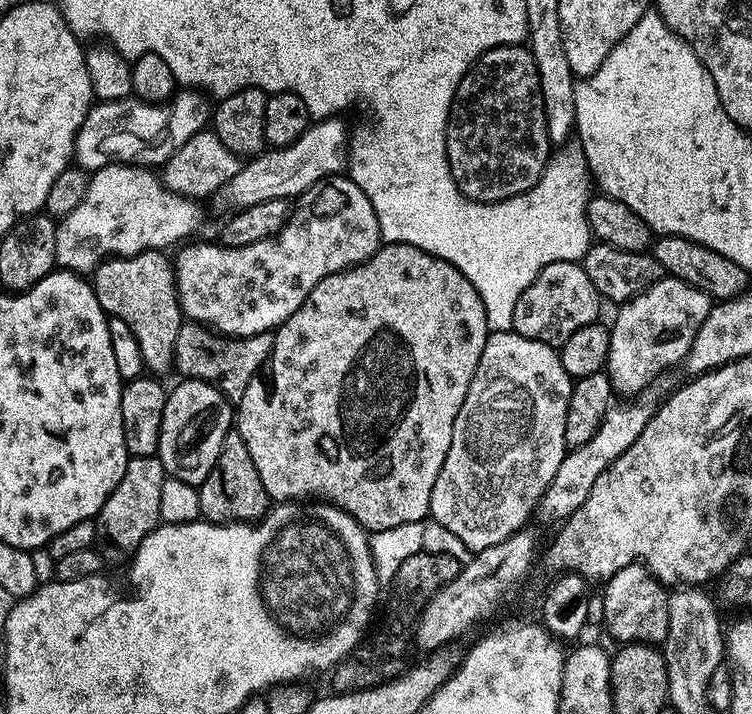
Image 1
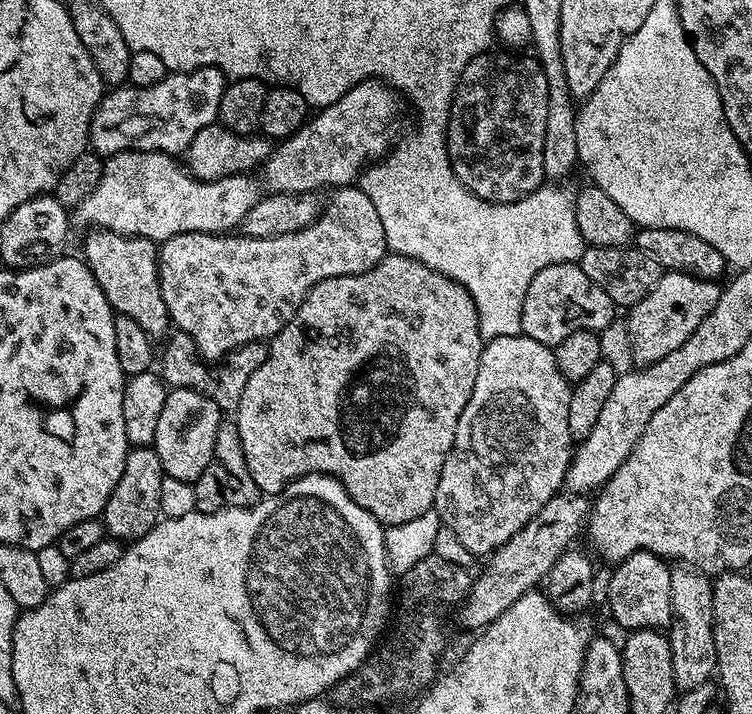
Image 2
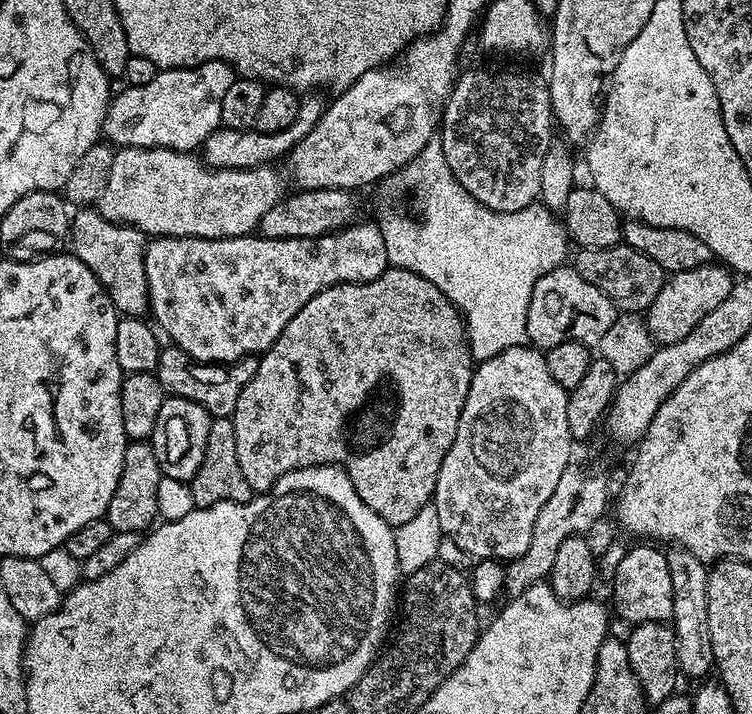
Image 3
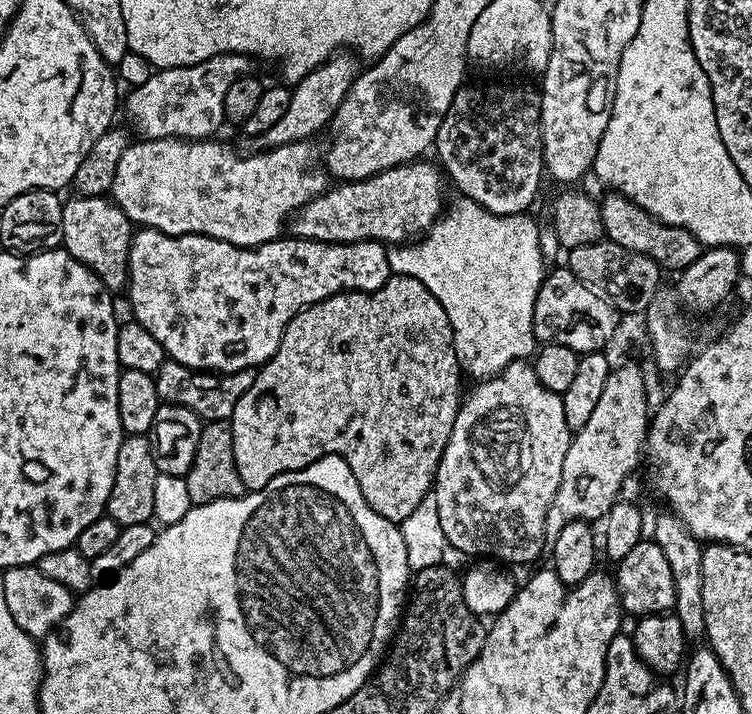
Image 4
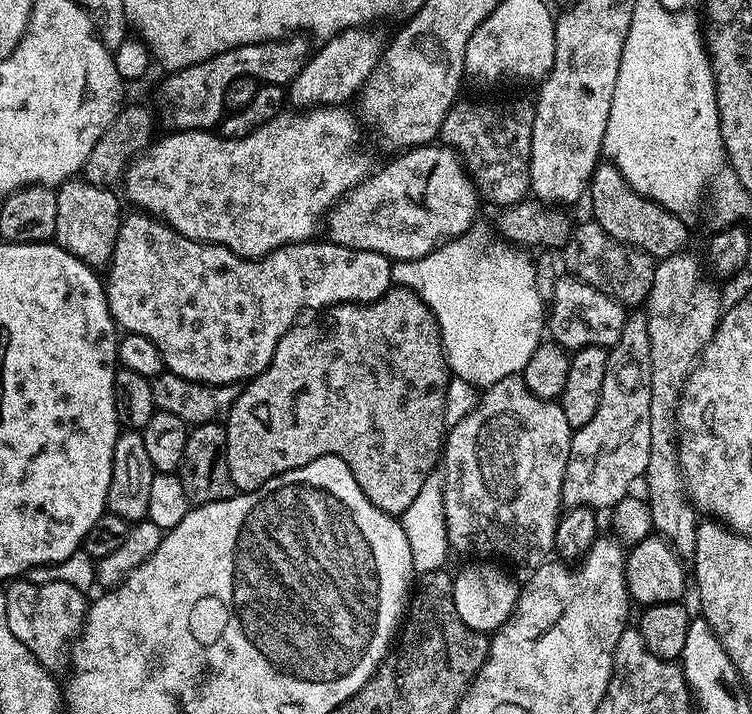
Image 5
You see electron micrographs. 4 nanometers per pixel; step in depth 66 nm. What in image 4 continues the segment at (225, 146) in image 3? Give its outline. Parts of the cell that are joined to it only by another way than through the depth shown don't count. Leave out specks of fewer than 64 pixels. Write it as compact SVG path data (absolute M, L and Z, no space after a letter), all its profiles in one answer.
M352 54L334 55L325 64L320 64L314 70L310 70L306 78L295 81L286 114L282 114L282 118L274 122L274 126L270 126L270 130L266 130L261 136L251 137L250 144L253 144L251 147L263 150L286 146L299 140L311 141L315 132L320 132L323 128L325 131L335 118L338 106L342 106L350 86L356 81L358 67L356 68L355 59L357 60L357 57Z

